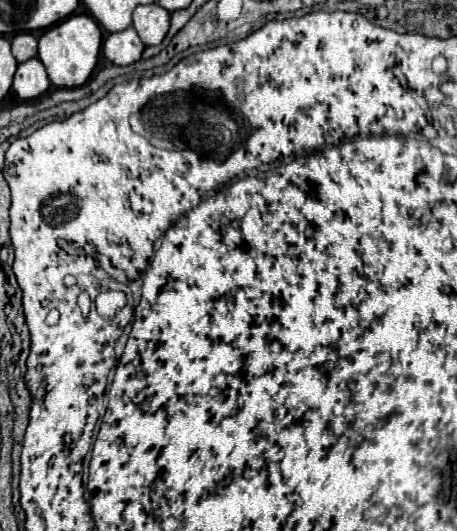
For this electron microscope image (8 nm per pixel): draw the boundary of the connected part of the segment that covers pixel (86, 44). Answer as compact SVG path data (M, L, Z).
M80 14L80 16L70 16L64 22L52 26L50 30L46 30L40 40L38 40L38 58L42 60L42 64L46 66L46 72L50 76L50 82L58 88L76 88L82 86L96 62L98 62L98 54L100 54L100 46L102 46L102 30L100 26L94 22L94 18Z

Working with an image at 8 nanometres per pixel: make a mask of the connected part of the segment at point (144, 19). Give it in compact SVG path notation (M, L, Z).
M158 4L138 6L134 10L134 24L132 26L138 32L144 46L156 46L168 34L170 12Z

